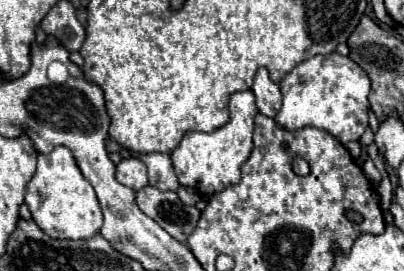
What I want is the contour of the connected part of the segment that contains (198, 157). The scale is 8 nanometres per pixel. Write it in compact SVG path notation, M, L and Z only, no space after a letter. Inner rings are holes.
M240 91L230 97L230 121L224 127L212 133L188 133L170 153L180 185L190 187L200 195L214 195L230 185L236 185L240 181L240 165L250 157L252 151L252 129L256 113L258 109L254 103L254 93Z

